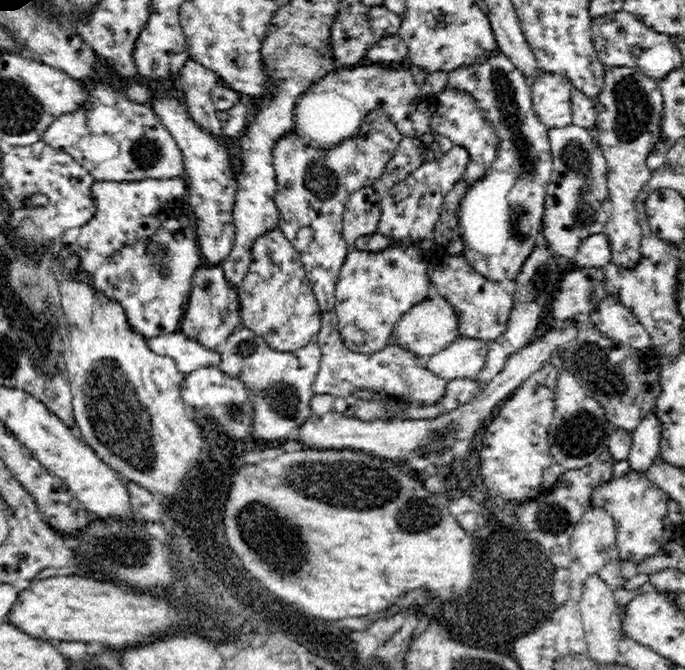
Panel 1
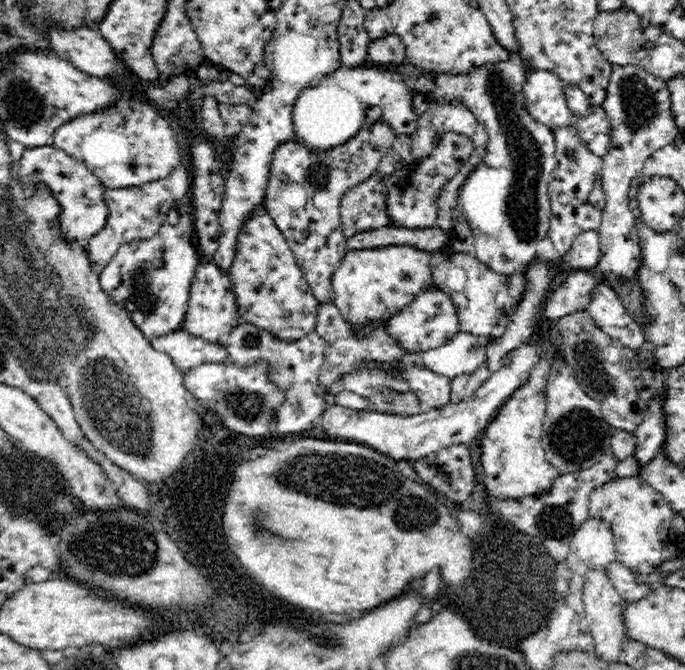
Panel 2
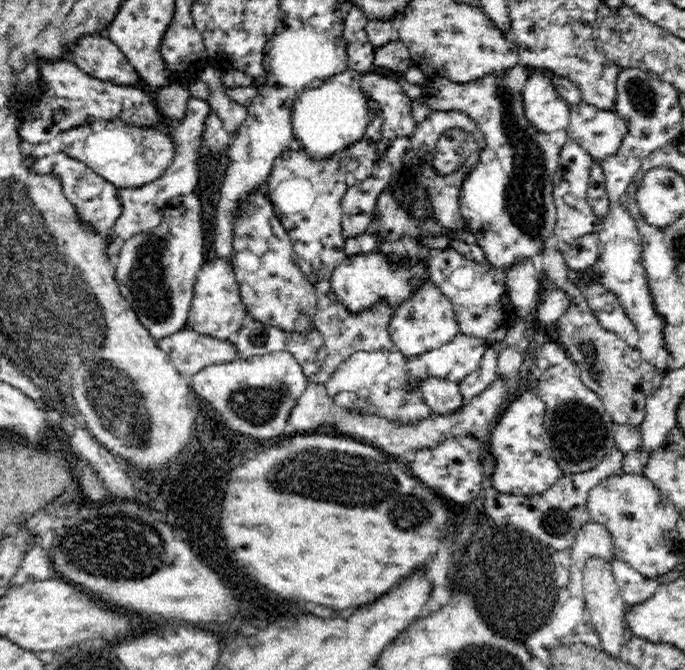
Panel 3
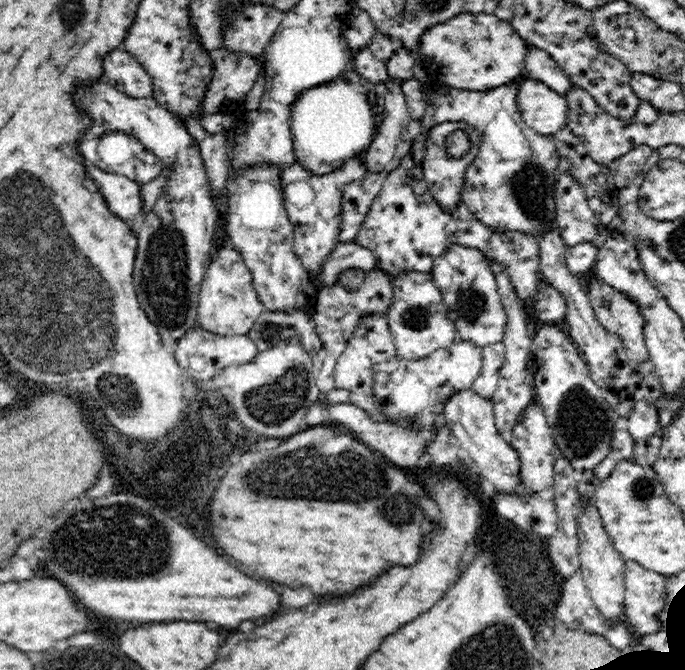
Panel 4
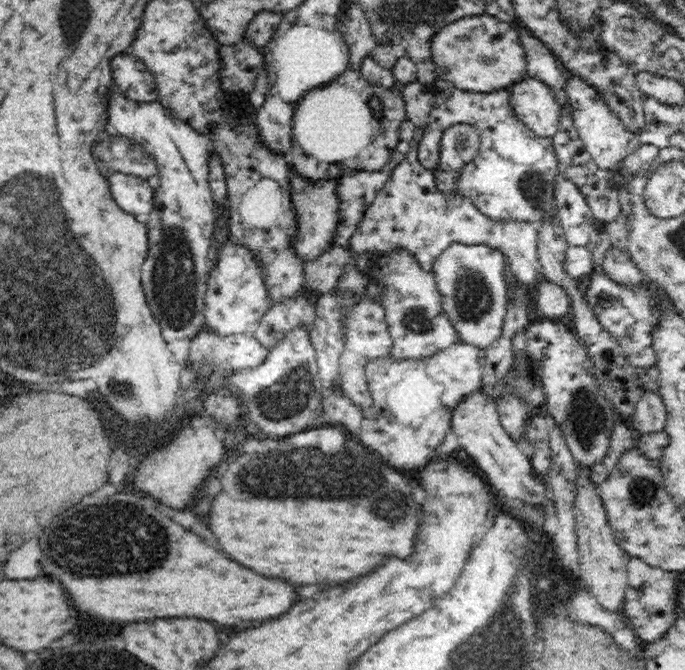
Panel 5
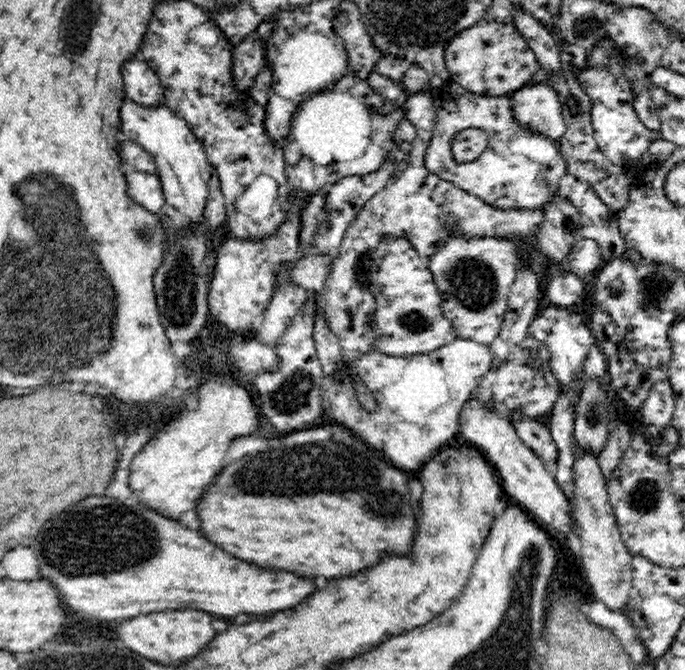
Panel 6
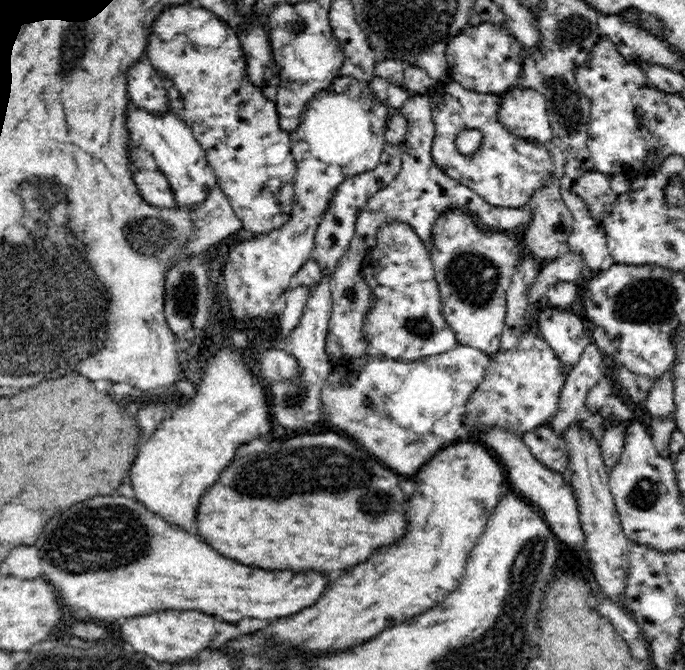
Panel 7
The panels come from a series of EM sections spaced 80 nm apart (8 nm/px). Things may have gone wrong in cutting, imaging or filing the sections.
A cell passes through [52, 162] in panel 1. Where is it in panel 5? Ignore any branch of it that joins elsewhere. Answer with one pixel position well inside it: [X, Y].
[133, 194]

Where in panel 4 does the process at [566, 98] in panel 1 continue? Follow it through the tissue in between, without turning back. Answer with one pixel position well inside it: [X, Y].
[542, 109]

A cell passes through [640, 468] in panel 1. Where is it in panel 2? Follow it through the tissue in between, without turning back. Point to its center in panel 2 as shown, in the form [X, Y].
[650, 436]

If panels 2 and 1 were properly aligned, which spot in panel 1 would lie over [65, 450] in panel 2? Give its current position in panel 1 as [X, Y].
[74, 456]

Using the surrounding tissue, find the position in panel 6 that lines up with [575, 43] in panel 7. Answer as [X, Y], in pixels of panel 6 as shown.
[585, 44]

